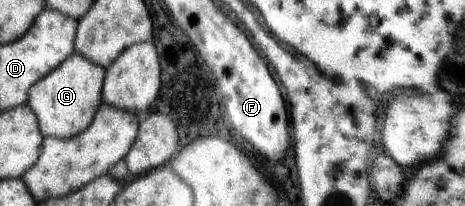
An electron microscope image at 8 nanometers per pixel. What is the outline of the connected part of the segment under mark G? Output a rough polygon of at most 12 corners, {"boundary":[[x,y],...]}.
{"boundary":[[75,53],[34,84],[44,138],[83,133],[102,104],[104,67]]}

